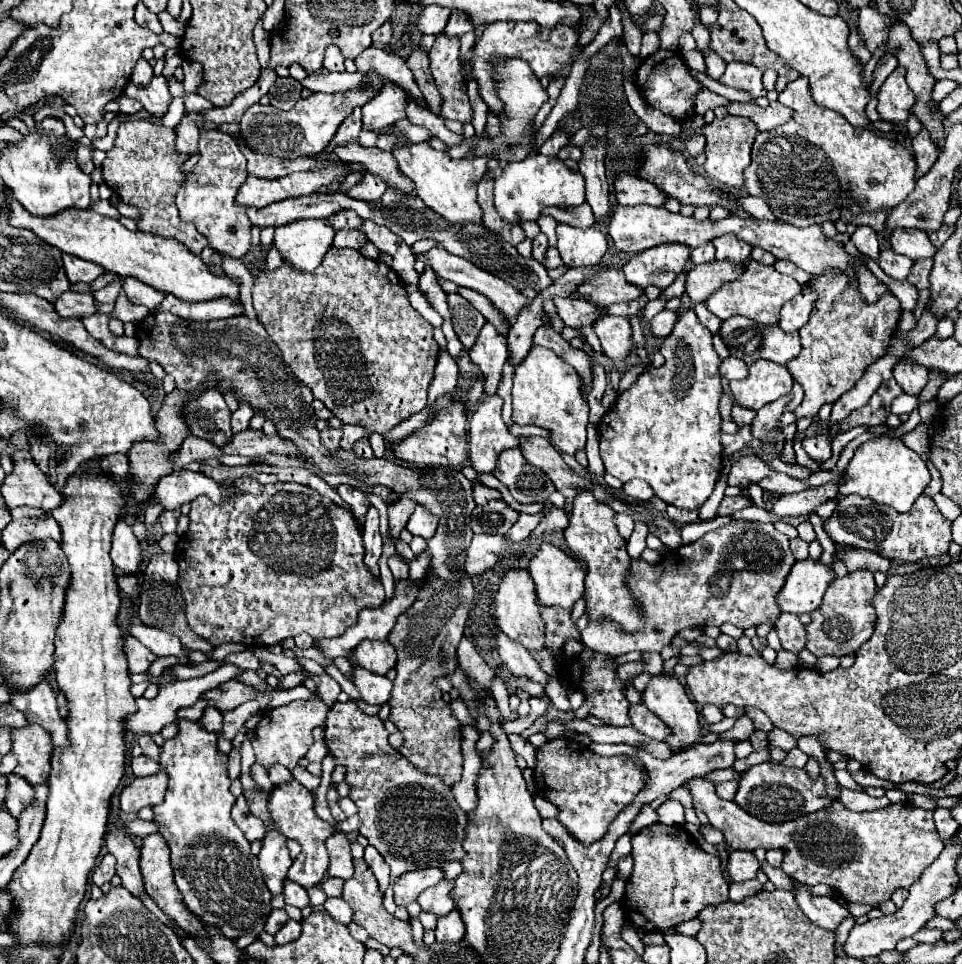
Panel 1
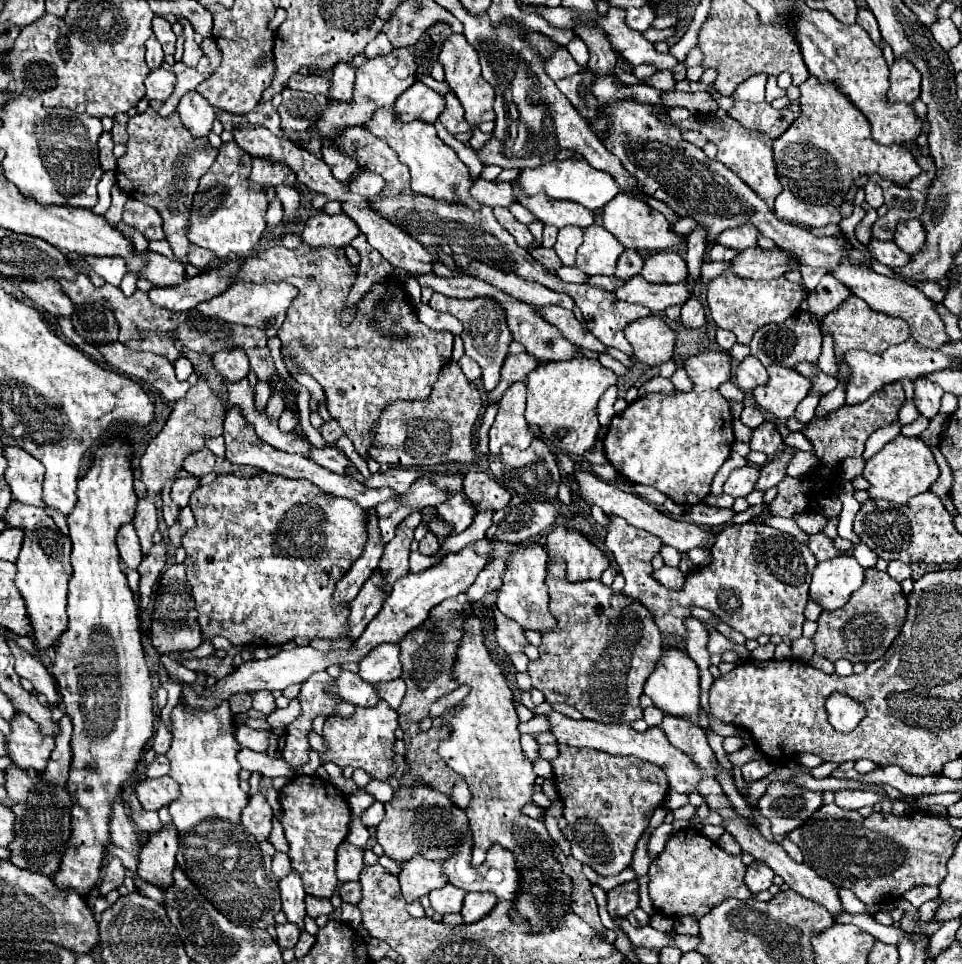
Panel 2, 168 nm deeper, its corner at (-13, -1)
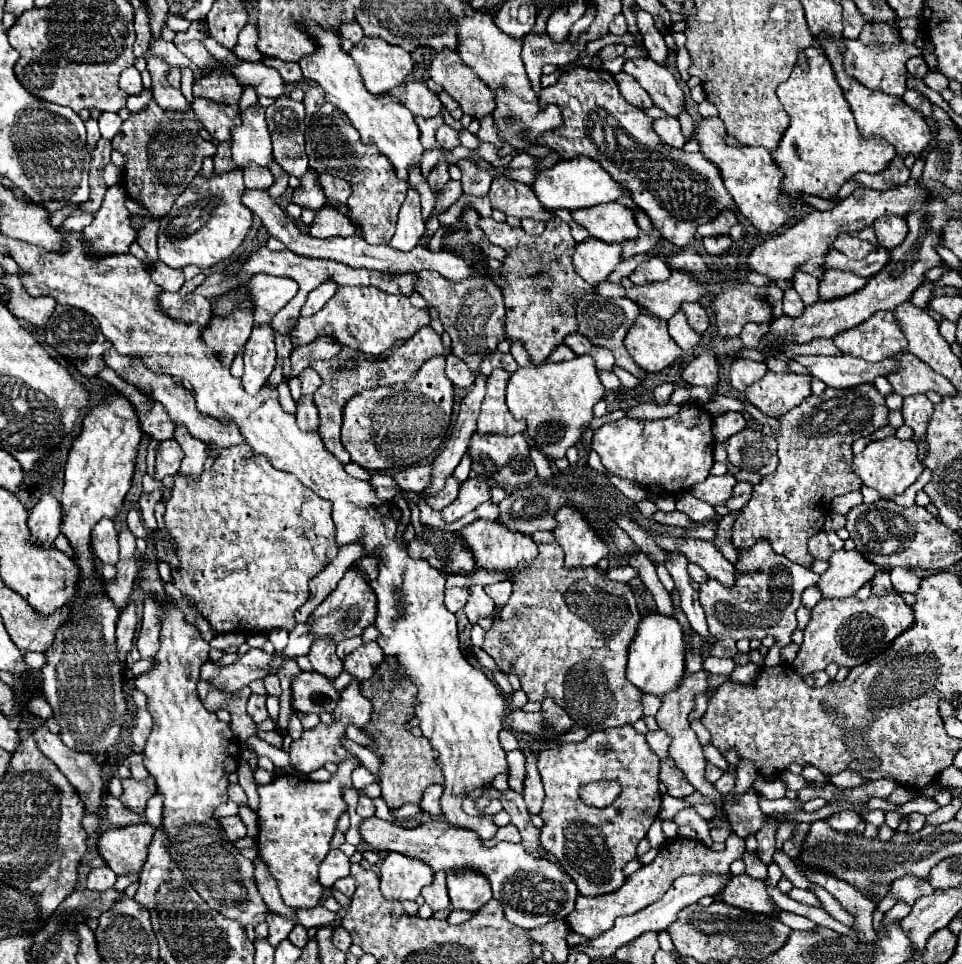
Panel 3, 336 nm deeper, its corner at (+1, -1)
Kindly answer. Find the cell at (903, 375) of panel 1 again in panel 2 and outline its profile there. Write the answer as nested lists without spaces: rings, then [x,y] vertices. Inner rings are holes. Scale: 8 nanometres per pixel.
[[[922,377],[914,381],[914,403],[920,411],[920,415],[924,415],[926,419],[932,419],[938,411],[940,411],[940,399],[944,395],[944,391],[940,389],[940,385],[932,385],[930,381],[924,381]]]

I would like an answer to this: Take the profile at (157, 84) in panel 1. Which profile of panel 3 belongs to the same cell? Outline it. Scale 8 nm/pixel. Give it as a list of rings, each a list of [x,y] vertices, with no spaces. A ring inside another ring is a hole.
[[[130,67],[130,69],[122,71],[122,75],[120,75],[120,89],[126,91],[128,95],[138,95],[138,93],[144,91],[142,77],[140,77],[140,71],[136,67]]]

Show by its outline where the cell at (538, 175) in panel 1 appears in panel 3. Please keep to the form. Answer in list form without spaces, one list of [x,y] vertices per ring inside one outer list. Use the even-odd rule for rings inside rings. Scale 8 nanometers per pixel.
[[[574,157],[570,161],[558,161],[554,167],[540,169],[536,173],[532,189],[546,209],[568,209],[568,211],[594,207],[600,203],[610,203],[610,201],[616,201],[620,195],[626,193],[602,169],[602,165],[598,165],[598,161],[592,161],[588,157]]]

